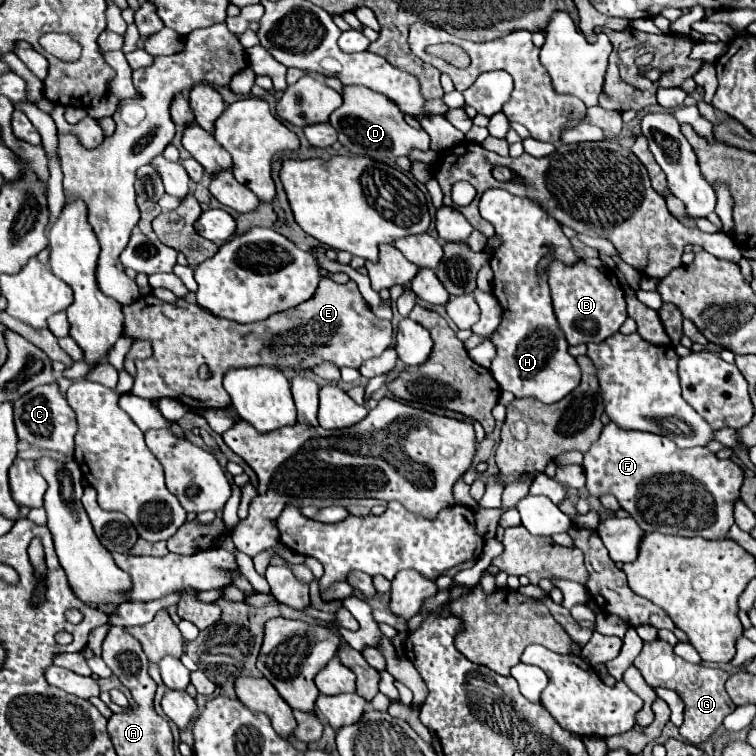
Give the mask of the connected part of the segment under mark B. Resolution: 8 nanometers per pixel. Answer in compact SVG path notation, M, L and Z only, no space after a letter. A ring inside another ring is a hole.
M582 259L572 267L554 261L548 267L548 283L556 319L570 345L600 343L614 335L628 317L624 291L616 275L600 259Z

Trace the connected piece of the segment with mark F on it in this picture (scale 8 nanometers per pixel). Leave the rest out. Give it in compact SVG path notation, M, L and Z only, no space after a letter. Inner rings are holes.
M612 421L604 425L600 437L584 455L582 465L586 471L586 489L590 491L590 495L600 497L604 493L612 493L618 499L620 507L626 509L646 533L658 531L664 535L682 537L698 535L706 539L724 539L734 523L734 501L740 497L740 487L744 481L744 473L734 461L718 459L706 447L680 449L668 437L644 431L626 431Z

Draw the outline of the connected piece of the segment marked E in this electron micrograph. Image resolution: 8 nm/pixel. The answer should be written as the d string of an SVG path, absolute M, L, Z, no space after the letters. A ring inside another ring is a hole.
M322 279L314 297L298 307L292 307L284 313L276 313L266 321L240 325L236 321L228 321L216 317L202 309L196 303L188 303L186 299L178 299L174 303L162 303L154 295L138 297L130 305L124 307L124 335L132 341L150 341L152 357L136 359L136 381L132 393L144 399L162 399L172 397L182 401L192 411L204 411L210 407L224 409L230 405L230 399L222 387L222 375L228 369L236 367L254 367L254 365L272 365L272 367L294 367L294 369L312 369L316 363L332 361L338 367L354 367L358 369L364 361L380 357L392 343L392 325L390 321L378 319L368 303L362 299L354 281L348 283L334 283L332 279ZM200 365L210 367L210 377L200 379L198 369Z

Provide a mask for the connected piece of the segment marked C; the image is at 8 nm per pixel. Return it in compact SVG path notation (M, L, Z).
M50 383L46 387L44 385L36 387L28 395L20 397L14 403L14 425L16 425L18 439L30 443L32 447L56 449L66 455L74 453L74 435L76 435L78 423L64 395L58 391L56 383Z

